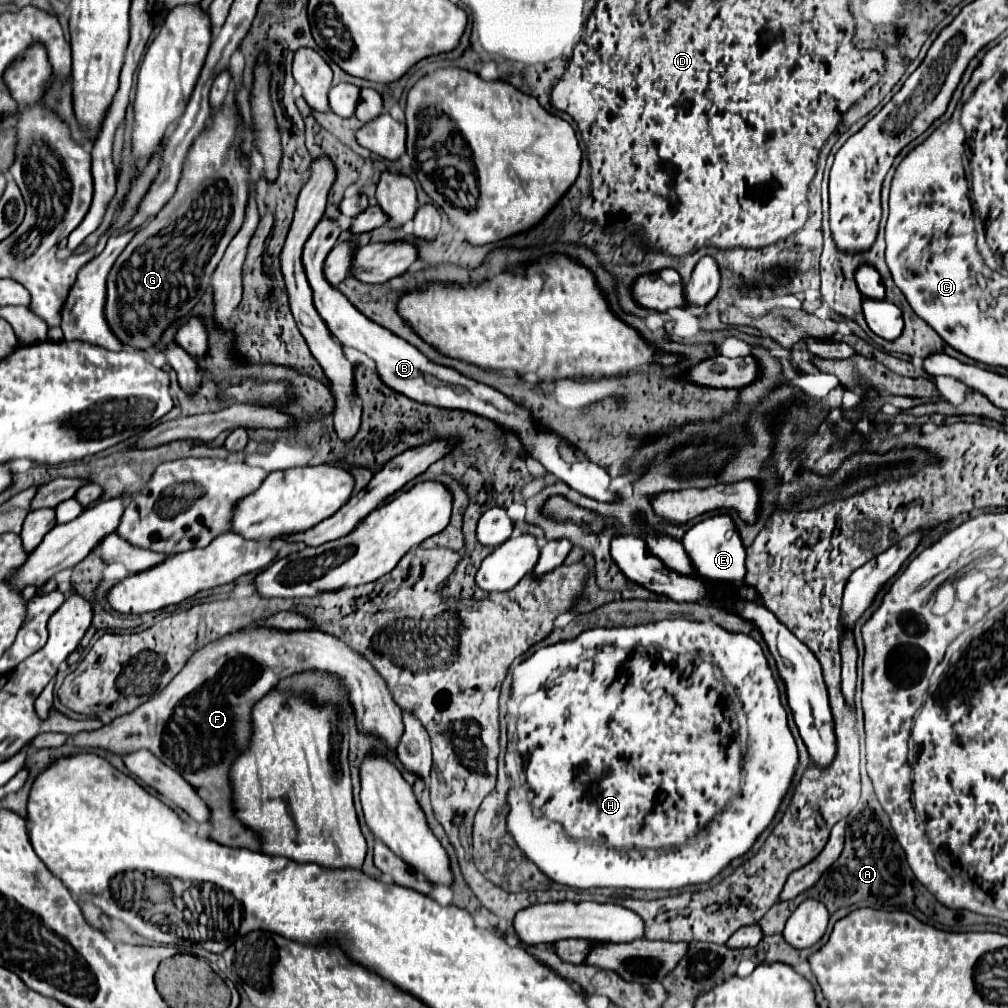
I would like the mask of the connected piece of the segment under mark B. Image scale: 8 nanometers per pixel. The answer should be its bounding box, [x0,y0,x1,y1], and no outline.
[303,217,619,503]

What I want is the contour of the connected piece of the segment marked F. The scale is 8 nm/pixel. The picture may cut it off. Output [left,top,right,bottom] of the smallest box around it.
[75,611,429,851]

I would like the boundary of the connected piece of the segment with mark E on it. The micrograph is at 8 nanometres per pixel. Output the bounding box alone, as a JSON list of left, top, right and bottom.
[685,515,745,583]

